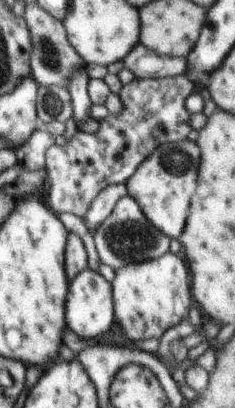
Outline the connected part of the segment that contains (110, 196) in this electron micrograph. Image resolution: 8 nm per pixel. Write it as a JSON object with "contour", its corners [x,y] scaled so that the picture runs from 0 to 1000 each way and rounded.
{"contour":[[[532,449],[455,456],[455,461],[413,475],[413,483],[387,495],[374,520],[353,532],[362,554],[383,571],[396,574],[421,549],[481,517],[502,490],[536,478]]]}

